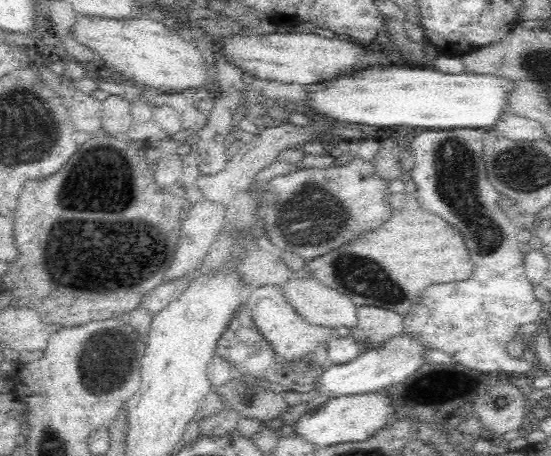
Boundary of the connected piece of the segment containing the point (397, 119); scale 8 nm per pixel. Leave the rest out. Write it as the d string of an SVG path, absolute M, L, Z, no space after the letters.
M372 65L367 69L344 75L323 83L323 89L309 94L311 112L326 114L336 120L354 122L354 124L370 124L370 126L416 126L416 128L432 128L432 130L490 129L495 126L509 105L509 96L516 83L512 78L502 78L494 74L459 74L444 73L428 68L382 68Z

